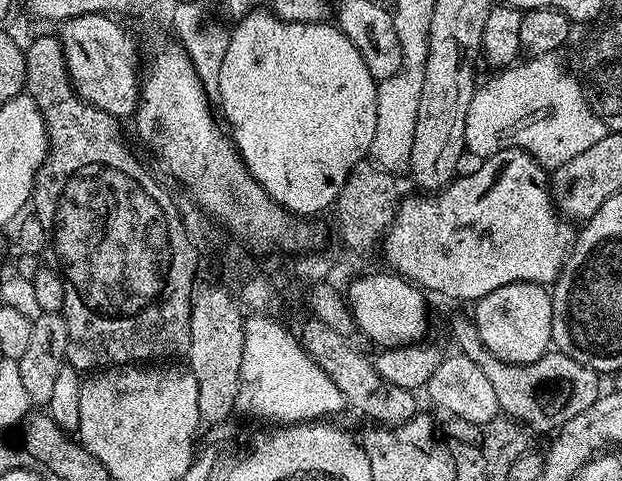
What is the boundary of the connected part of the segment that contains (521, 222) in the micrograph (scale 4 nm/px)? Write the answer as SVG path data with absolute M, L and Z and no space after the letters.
M511 147L505 151L499 151L488 156L479 164L477 171L472 171L469 175L461 174L452 180L442 191L435 193L416 193L413 199L408 199L399 204L396 208L396 217L392 220L383 240L384 259L389 263L391 270L402 278L411 281L415 286L425 292L433 291L436 295L445 295L448 299L472 299L478 301L494 289L502 289L502 285L511 283L538 283L541 285L551 285L556 282L556 276L560 274L561 267L568 257L569 250L574 242L574 231L571 231L569 224L563 218L558 217L558 212L554 206L554 195L550 190L550 175L538 160L524 151Z

